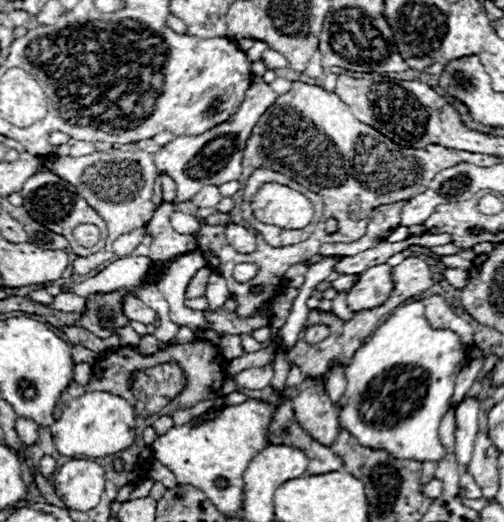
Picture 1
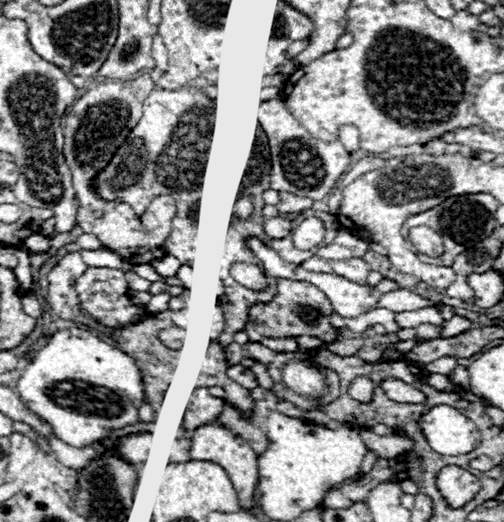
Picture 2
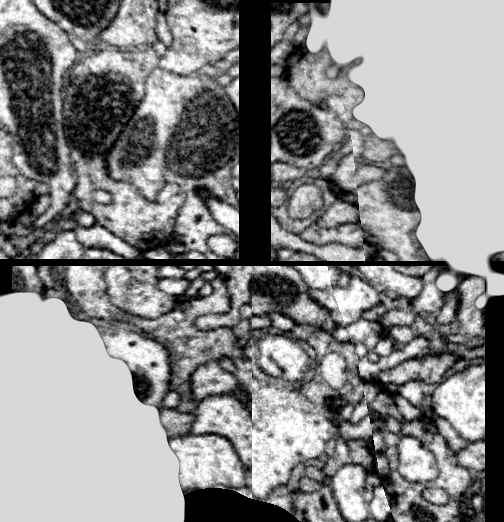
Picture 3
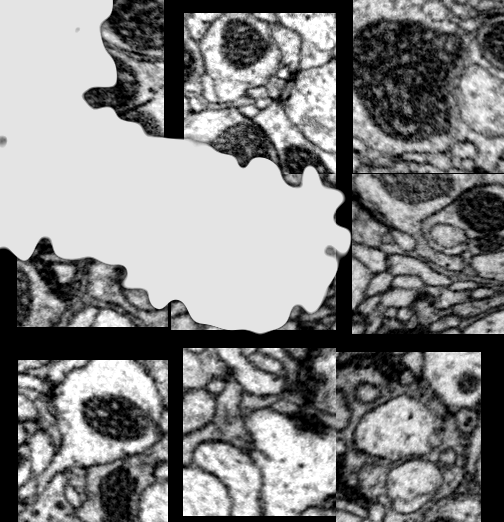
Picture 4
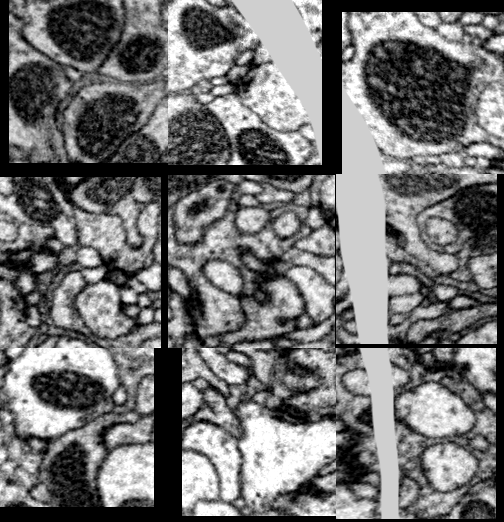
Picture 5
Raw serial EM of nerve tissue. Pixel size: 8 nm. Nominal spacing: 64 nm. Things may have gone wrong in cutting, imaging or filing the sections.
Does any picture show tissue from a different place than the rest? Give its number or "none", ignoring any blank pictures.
none

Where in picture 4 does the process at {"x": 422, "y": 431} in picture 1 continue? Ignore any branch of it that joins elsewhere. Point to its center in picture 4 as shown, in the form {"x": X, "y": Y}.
{"x": 111, "y": 409}

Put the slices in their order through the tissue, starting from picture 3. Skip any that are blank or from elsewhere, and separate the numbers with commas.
3, 2, 5, 4, 1

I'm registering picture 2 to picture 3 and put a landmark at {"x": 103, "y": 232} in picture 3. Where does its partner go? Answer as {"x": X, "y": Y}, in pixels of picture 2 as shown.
{"x": 103, "y": 246}

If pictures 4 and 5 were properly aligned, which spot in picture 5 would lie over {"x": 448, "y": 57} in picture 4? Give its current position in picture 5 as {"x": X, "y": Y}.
{"x": 466, "y": 78}

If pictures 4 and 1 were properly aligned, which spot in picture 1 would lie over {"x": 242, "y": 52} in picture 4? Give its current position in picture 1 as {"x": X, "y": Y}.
{"x": 285, "y": 15}

